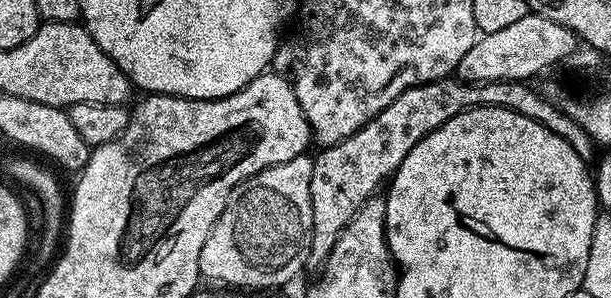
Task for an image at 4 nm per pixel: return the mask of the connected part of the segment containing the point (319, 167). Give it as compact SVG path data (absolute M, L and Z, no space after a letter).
M450 75L444 77L442 81L432 81L426 85L411 87L407 91L403 91L403 95L399 95L399 99L395 99L395 103L383 107L383 111L379 111L379 115L375 115L375 119L371 119L366 125L359 127L359 131L355 131L355 135L334 145L324 146L320 150L321 154L316 154L313 157L313 170L311 171L313 234L311 235L311 251L308 253L310 262L324 263L328 259L341 232L348 227L354 215L380 190L377 188L380 187L381 181L383 185L392 178L403 163L403 159L407 159L407 151L411 151L411 147L415 147L415 143L419 143L419 139L423 139L439 127L443 127L443 123L447 123L447 119L468 109L503 107L507 111L527 115L527 119L535 119L539 123L543 123L543 127L555 131L555 135L567 139L567 143L571 143L571 147L575 147L575 155L579 155L579 159L583 159L587 163L592 162L595 146L591 135L587 135L587 131L583 131L583 127L579 127L579 123L575 123L575 119L568 117L558 105L552 105L538 90L536 93L531 86L532 84L523 81L462 81L460 77Z

